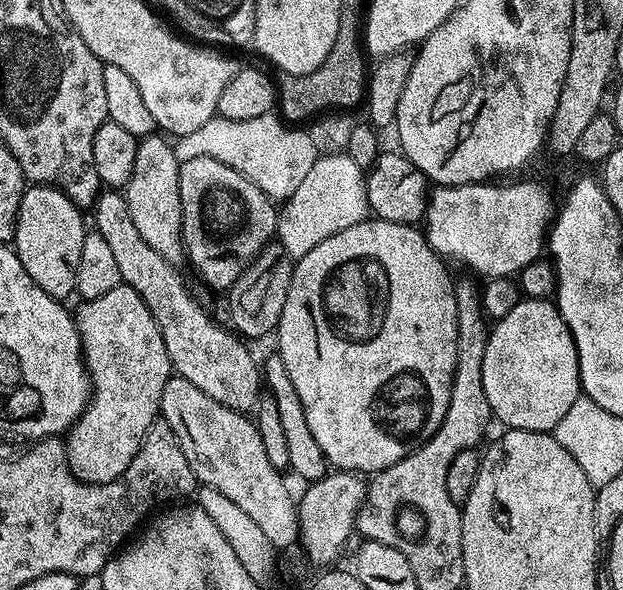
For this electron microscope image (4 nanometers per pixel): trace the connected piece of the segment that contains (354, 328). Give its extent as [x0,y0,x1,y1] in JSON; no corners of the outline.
[275,219,457,475]

